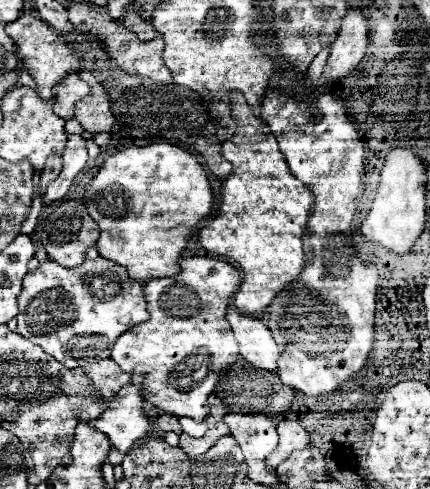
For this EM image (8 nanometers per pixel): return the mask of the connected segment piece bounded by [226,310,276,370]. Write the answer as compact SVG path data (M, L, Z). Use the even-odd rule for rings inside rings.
M228 310L226 318L240 344L240 356L250 364L256 360L256 368L274 370L274 338L266 324L258 318L238 314L236 310Z

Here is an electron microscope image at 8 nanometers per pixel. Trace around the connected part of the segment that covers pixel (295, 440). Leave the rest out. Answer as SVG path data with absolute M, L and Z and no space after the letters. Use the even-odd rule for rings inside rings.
M283 420L276 426L279 445L272 456L268 456L266 464L269 469L276 470L278 465L286 460L294 450L309 448L310 436L296 421Z

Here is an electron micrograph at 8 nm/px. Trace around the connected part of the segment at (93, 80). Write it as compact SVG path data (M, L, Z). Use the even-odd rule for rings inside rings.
M83 70L80 78L91 87L90 96L84 96L74 106L74 118L80 122L80 126L92 134L96 132L110 132L114 124L114 116L108 104L108 96L104 96L104 87L100 82L100 73Z

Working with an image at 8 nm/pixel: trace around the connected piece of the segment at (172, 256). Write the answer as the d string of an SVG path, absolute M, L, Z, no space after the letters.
M154 142L144 148L130 146L108 156L86 186L84 204L100 228L96 244L98 254L124 266L132 280L146 282L148 278L176 276L176 272L180 272L178 256L184 250L192 228L212 214L214 194L202 166L196 162L196 156L176 144Z

